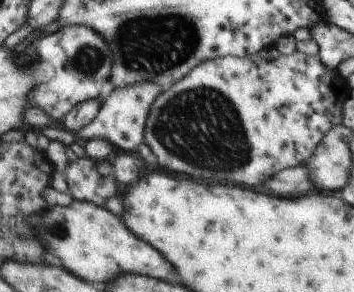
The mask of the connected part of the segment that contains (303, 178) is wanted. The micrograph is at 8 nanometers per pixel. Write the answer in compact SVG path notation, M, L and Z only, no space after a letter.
M303 164L275 173L269 181L265 181L263 185L265 193L283 195L283 197L295 197L307 193L309 189L313 189L313 183L309 183L309 171L305 169L307 167Z

